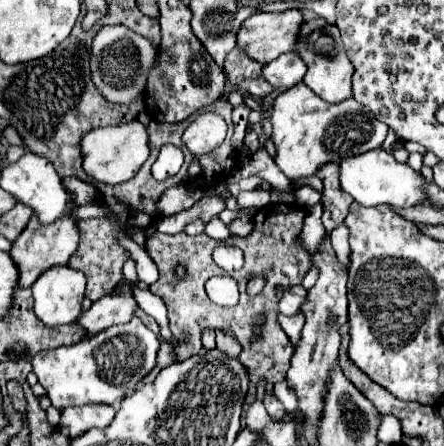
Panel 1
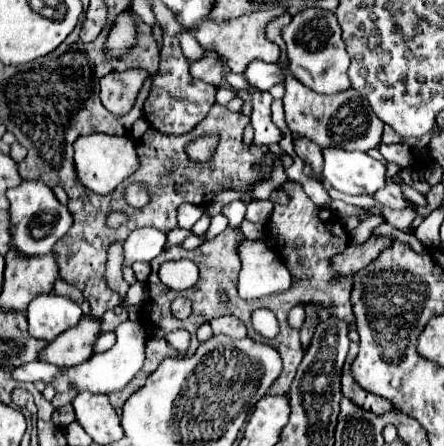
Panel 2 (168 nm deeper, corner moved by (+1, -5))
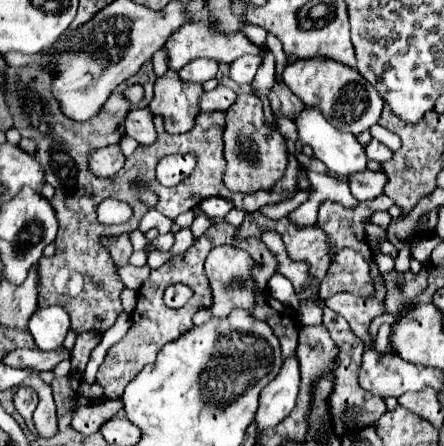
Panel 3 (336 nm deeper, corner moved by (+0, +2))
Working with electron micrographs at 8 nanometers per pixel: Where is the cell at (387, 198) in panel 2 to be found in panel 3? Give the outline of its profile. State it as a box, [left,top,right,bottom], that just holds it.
[349,170,387,202]

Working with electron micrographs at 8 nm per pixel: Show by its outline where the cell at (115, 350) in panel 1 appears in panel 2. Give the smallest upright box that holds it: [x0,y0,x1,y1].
[12,321,146,395]

